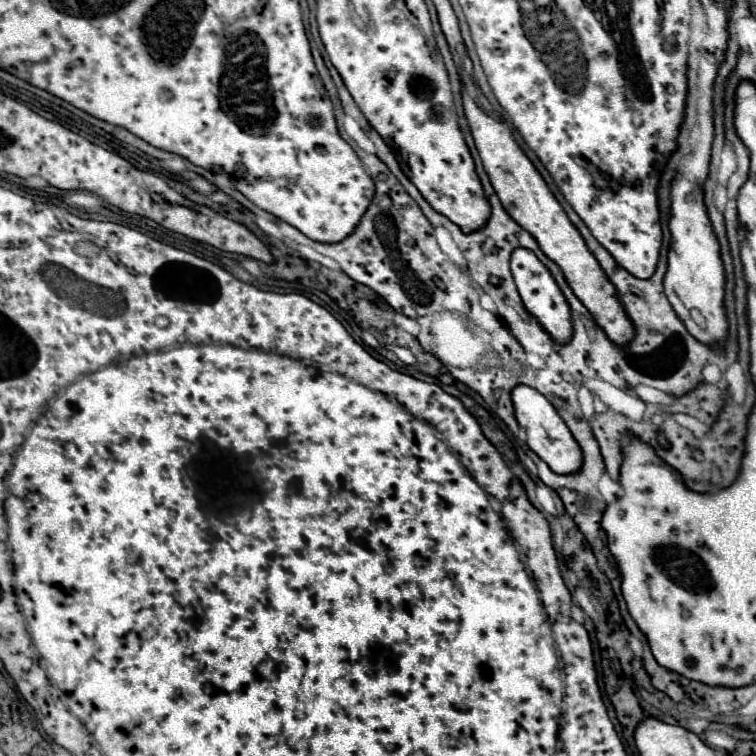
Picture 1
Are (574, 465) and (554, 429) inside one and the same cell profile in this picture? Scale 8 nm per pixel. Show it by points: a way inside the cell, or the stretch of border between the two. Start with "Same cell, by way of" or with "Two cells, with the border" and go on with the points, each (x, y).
Same cell, by way of (575, 451)

